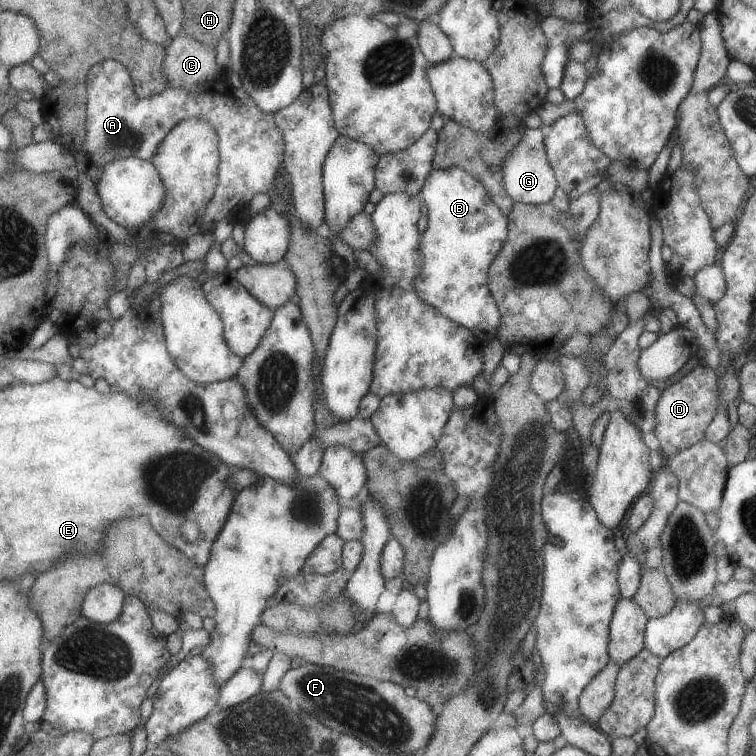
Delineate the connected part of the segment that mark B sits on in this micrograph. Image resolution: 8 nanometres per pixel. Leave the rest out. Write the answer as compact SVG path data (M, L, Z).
M449 167L448 169L432 169L427 176L423 184L423 188L419 190L421 196L423 196L425 201L425 206L427 208L427 227L422 232L421 236L421 256L423 256L423 266L419 272L419 276L415 278L413 284L413 290L416 292L417 296L425 302L425 304L433 307L436 311L439 311L446 319L457 323L459 326L465 327L467 330L475 330L475 332L485 332L485 334L495 334L495 330L498 330L500 325L500 312L495 304L494 298L491 296L488 287L488 268L490 262L495 258L497 251L503 246L505 239L507 238L507 225L508 218L493 204L493 201L489 198L487 192L485 192L484 186L468 171L457 167Z

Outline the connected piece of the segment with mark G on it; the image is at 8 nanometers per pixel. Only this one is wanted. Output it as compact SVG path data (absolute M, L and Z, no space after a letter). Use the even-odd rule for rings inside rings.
M526 128L523 134L520 135L521 138L519 138L517 144L502 160L502 185L514 203L537 206L551 200L553 191L558 187L558 184L546 157L541 129Z

